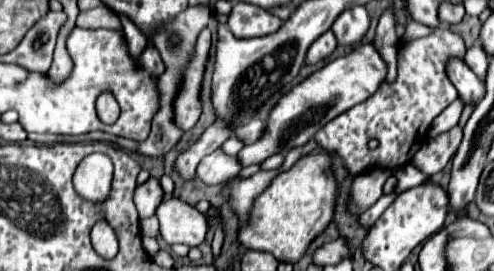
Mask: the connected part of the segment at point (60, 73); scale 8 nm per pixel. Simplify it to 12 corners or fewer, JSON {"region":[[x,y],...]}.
{"region":[[67,19],[59,31],[49,79],[59,85],[69,79],[73,59],[65,49],[75,19]]}

